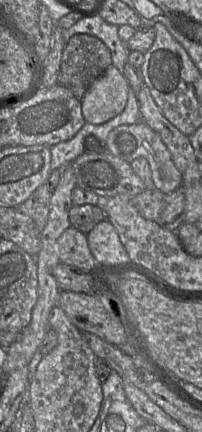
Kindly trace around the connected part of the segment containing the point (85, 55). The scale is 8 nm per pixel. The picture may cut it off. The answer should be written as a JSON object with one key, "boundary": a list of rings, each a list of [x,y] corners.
{"boundary":[[[75,34],[65,44],[58,84],[71,90],[81,100],[89,86],[111,65],[111,51],[101,39],[90,34]]]}

